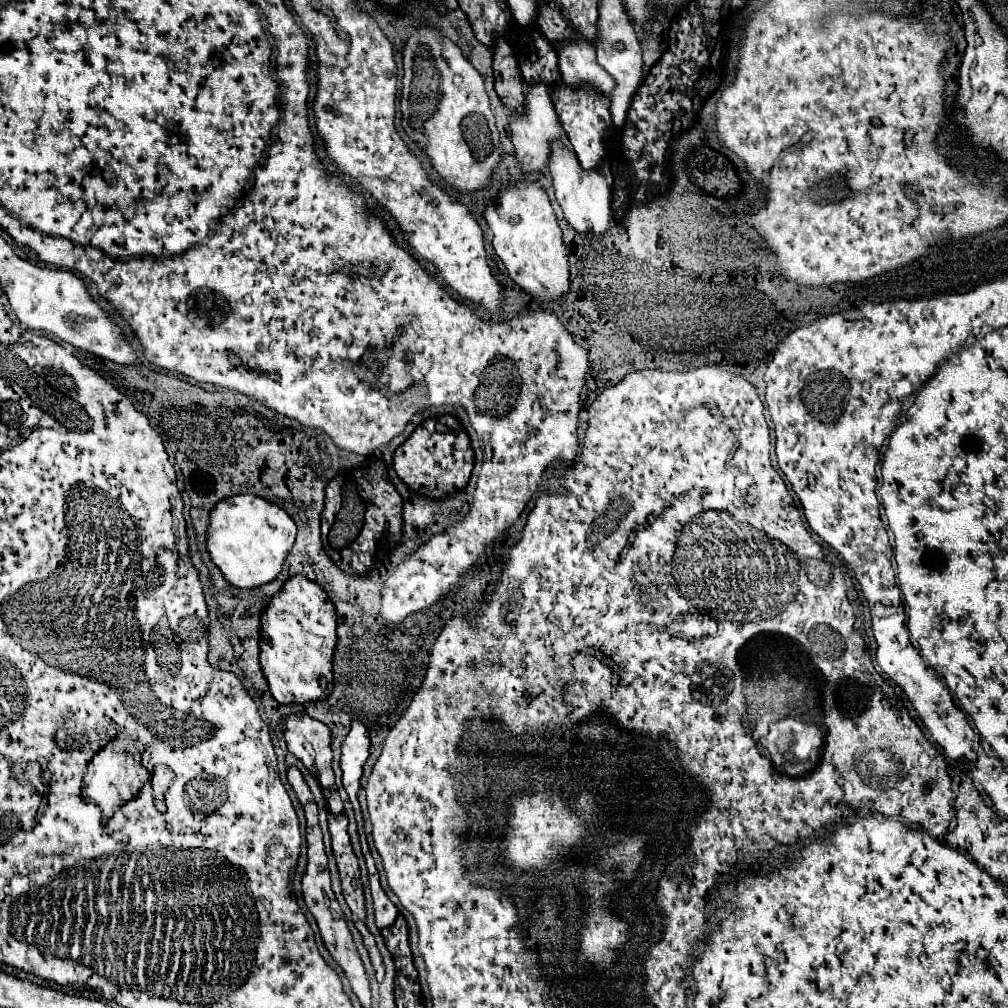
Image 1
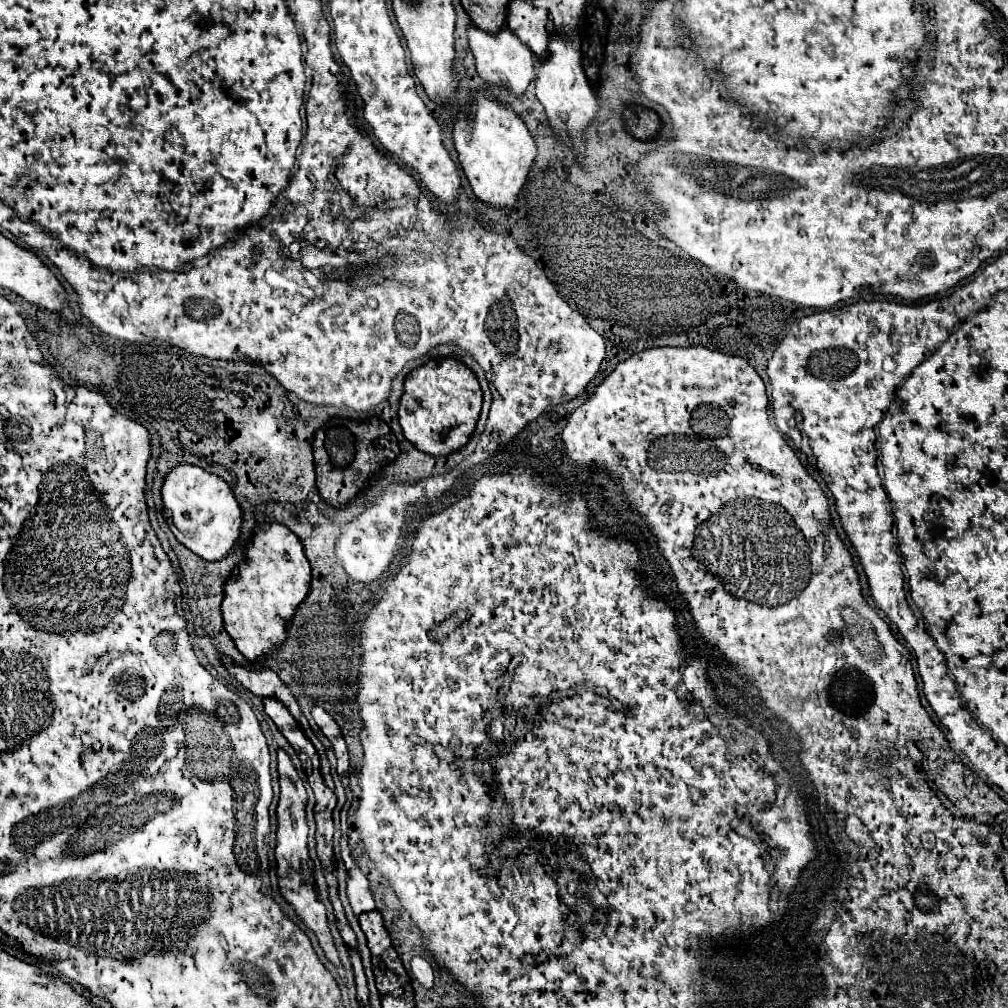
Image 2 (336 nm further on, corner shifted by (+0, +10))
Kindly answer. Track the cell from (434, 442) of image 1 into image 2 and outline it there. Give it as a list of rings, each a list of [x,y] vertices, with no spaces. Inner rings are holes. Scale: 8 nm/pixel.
[[[441,357],[441,359],[431,359],[423,367],[413,369],[403,385],[405,393],[399,401],[399,423],[403,427],[403,435],[423,453],[429,455],[449,455],[461,447],[467,445],[475,423],[479,419],[481,411],[481,387],[475,377],[475,373],[465,367],[461,361],[453,357]]]

